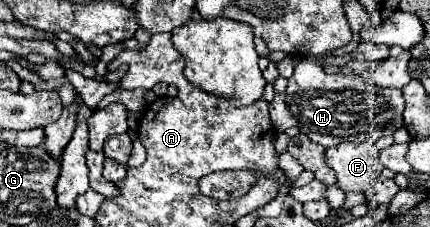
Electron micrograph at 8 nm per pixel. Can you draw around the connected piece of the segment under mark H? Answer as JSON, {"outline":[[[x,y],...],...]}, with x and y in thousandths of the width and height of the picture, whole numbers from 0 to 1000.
{"outline":[[[700,256],[686,282],[681,335],[672,344],[667,405],[653,423],[640,423],[640,441],[626,467],[630,537],[644,564],[644,581],[663,581],[677,555],[700,564],[728,626],[770,652],[788,634],[793,617],[807,617],[812,599],[830,599],[853,573],[886,573],[895,599],[919,590],[937,555],[937,485],[942,441],[933,423],[933,396],[923,388],[881,388],[867,361],[858,361],[849,335],[802,335],[802,326],[756,326],[751,300],[733,273],[733,256]]]}

